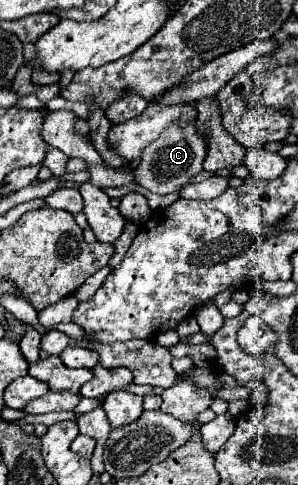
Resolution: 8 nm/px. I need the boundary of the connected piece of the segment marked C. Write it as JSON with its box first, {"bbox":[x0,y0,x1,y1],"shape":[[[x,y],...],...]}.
{"bbox":[135,124,207,194],"shape":[[[193,124],[183,130],[177,126],[169,126],[149,148],[145,148],[143,160],[135,170],[137,182],[155,194],[175,192],[181,186],[185,186],[191,176],[195,176],[203,170],[201,164],[205,160],[205,154],[207,154],[205,138],[201,134],[197,134]]]}

